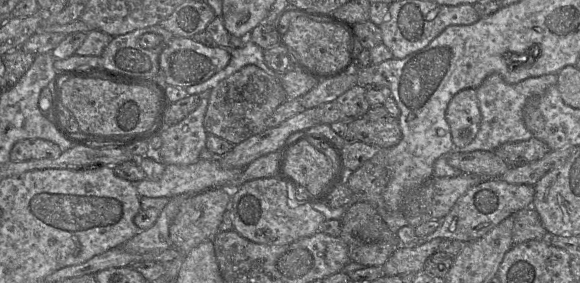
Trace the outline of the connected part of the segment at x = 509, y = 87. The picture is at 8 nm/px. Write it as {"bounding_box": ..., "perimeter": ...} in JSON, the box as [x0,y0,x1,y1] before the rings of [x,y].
{"bounding_box":[455,74,557,152],"perimeter":[[[491,74],[485,78],[476,89],[481,124],[475,139],[462,148],[455,148],[460,152],[494,151],[500,145],[518,141],[526,141],[533,134],[526,128],[523,120],[524,109],[534,97],[541,96],[550,86],[557,84],[557,74],[546,74],[539,77],[527,78],[516,84],[509,84],[498,74]]]}

